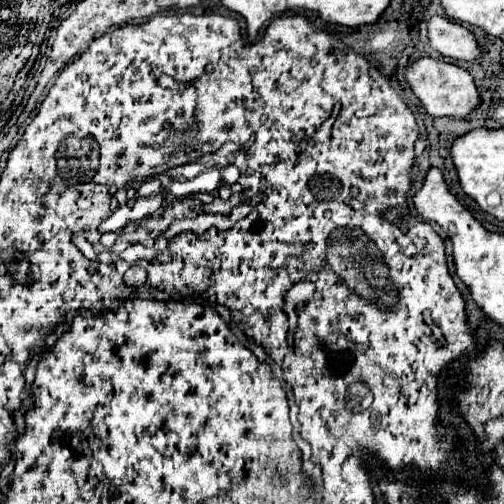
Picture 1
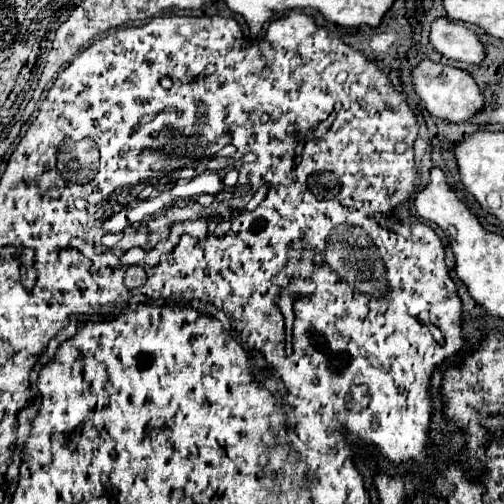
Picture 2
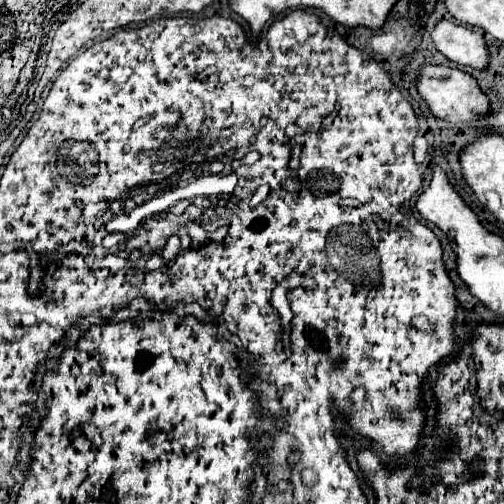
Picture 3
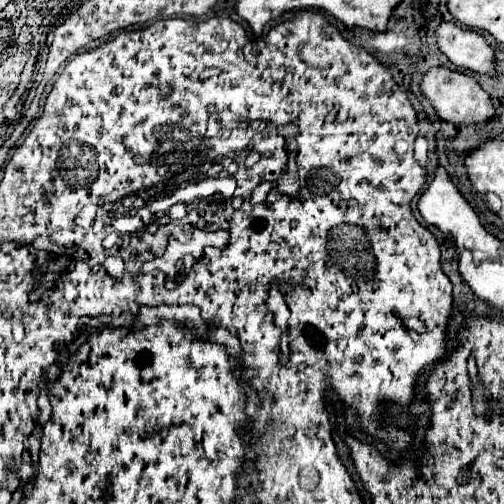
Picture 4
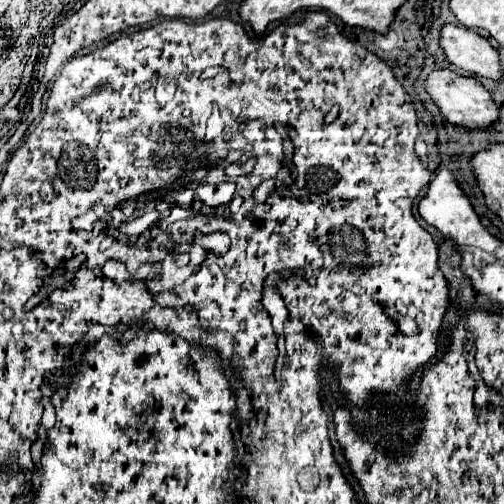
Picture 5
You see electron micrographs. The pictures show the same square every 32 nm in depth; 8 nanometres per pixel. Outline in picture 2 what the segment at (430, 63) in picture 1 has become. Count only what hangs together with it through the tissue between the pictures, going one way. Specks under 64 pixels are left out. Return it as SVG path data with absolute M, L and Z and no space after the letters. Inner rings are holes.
M426 60L426 62L420 62L418 68L412 72L412 82L414 82L418 96L424 100L428 112L446 122L454 122L454 124L468 122L472 116L476 116L484 108L484 96L478 90L474 78L466 70L444 66L444 64L434 64Z

